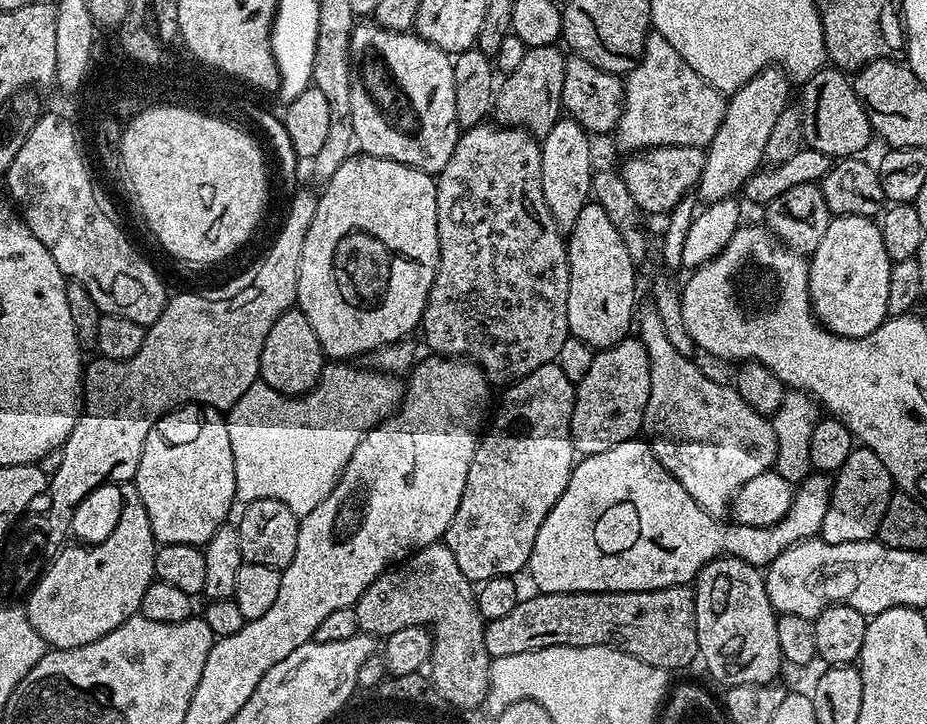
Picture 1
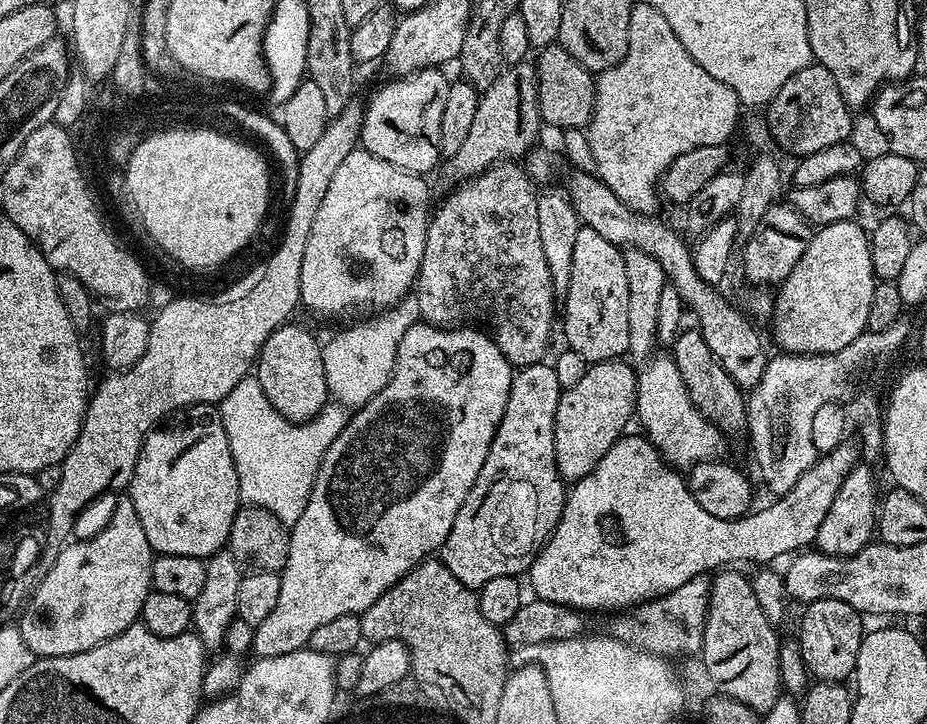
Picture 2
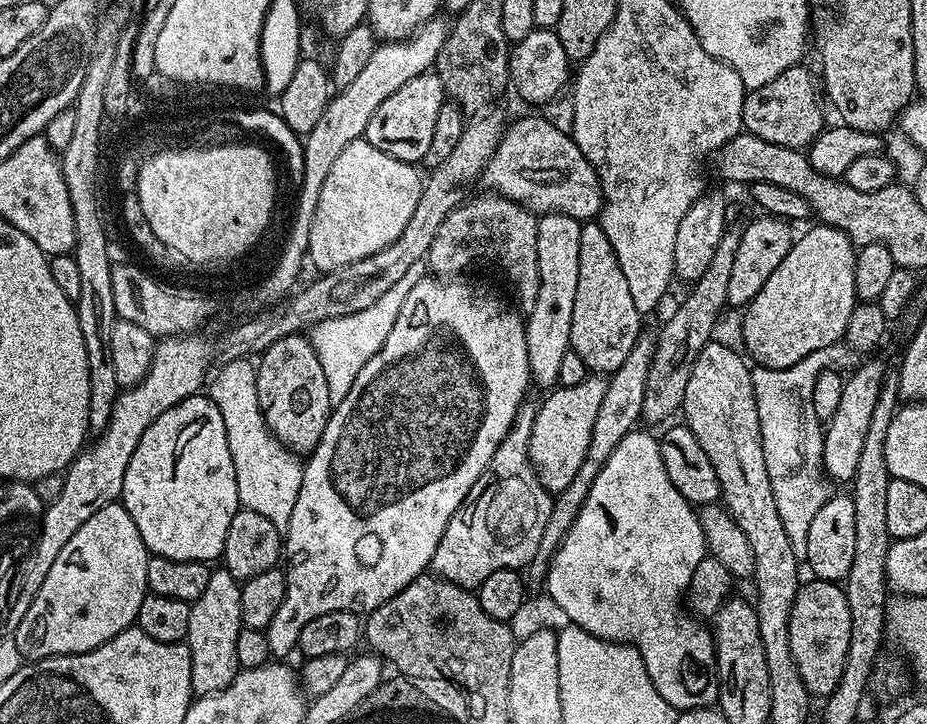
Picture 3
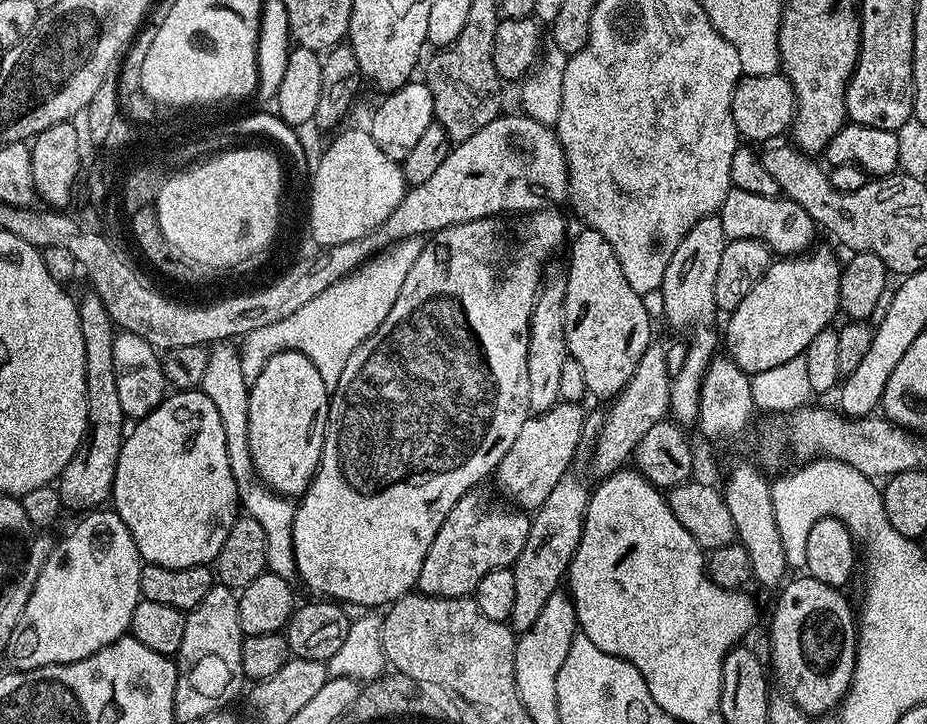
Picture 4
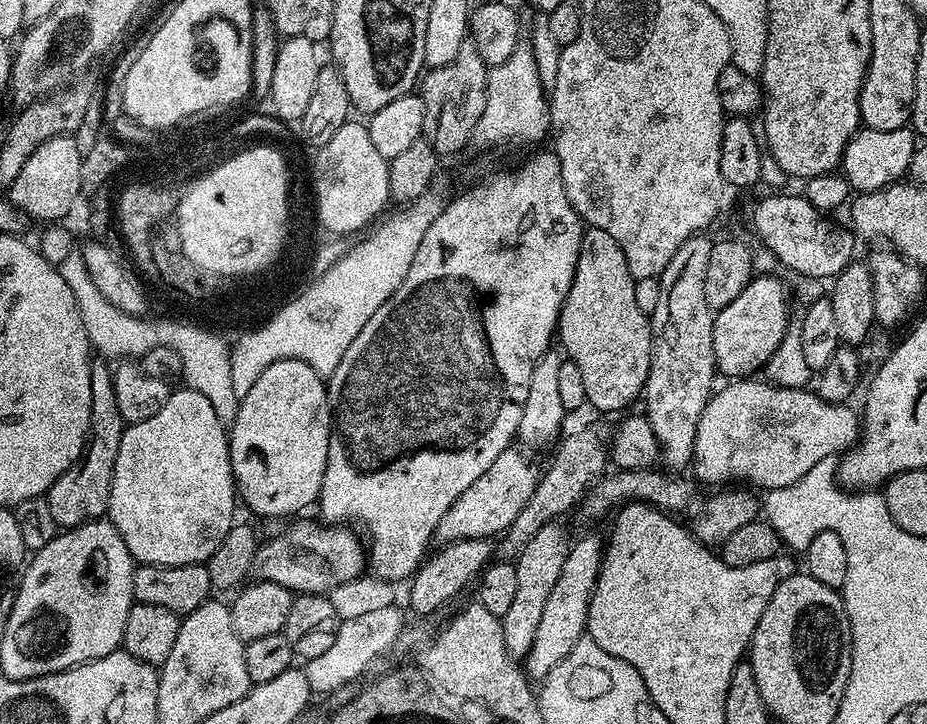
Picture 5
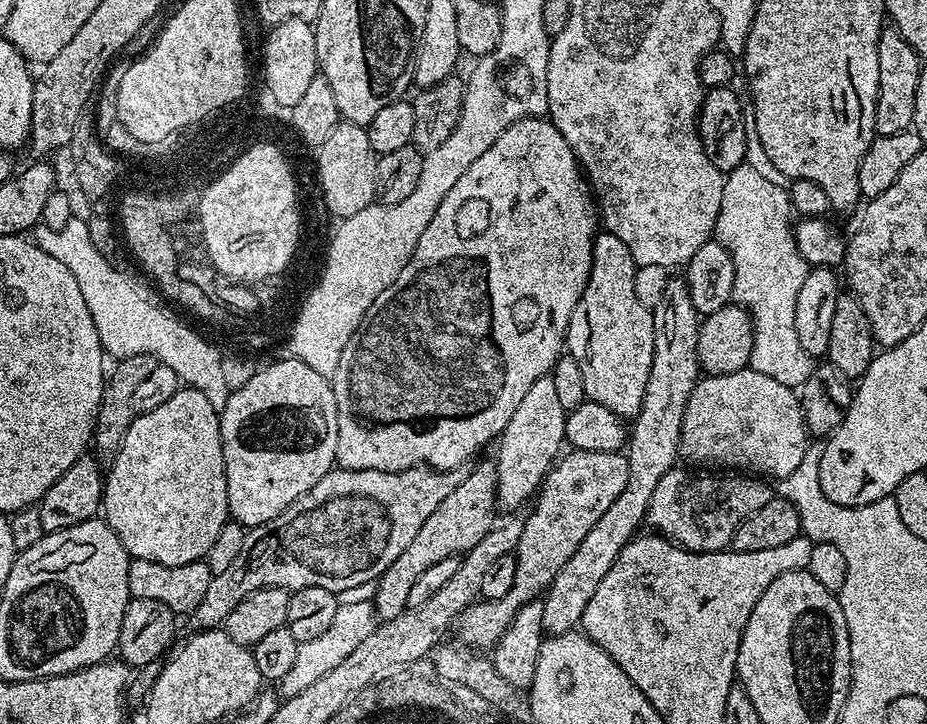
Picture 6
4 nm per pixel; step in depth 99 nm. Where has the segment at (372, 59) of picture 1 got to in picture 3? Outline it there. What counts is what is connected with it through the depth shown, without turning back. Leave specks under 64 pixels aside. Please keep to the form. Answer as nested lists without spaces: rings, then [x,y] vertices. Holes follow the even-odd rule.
[[[425,74],[414,78],[410,82],[406,82],[406,86],[394,90],[394,94],[390,94],[390,98],[386,98],[386,102],[382,102],[382,106],[378,106],[378,110],[374,110],[364,131],[363,139],[368,140],[370,146],[374,146],[394,158],[405,160],[407,164],[415,165],[417,162],[423,161],[426,150],[430,150],[430,141],[434,135],[434,121],[438,118],[438,110],[445,103],[446,93],[439,76]]]

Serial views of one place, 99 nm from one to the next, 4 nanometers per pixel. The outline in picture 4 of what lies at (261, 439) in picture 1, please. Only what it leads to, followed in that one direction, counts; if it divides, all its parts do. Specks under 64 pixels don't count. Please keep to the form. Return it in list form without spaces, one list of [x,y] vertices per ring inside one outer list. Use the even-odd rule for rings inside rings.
[[[232,342],[215,345],[208,354],[202,391],[210,398],[210,402],[214,402],[214,407],[218,409],[218,418],[222,418],[222,430],[226,430],[226,458],[230,458],[230,470],[236,483],[236,498],[243,515],[254,518],[254,522],[258,522],[258,526],[262,526],[266,534],[267,571],[292,582],[297,579],[294,554],[296,504],[289,497],[273,492],[254,470],[248,449],[249,387],[246,378],[242,378],[239,347]]]

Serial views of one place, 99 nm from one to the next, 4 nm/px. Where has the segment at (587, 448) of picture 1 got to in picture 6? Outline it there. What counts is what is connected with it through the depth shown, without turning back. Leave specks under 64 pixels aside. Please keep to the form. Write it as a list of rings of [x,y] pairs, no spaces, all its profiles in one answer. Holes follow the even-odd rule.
[[[495,463],[480,464],[469,476],[465,475],[460,484],[446,496],[442,506],[438,506],[434,514],[430,514],[430,518],[422,524],[422,530],[418,530],[414,542],[406,546],[406,550],[385,570],[375,585],[377,588],[374,611],[381,621],[397,620],[399,616],[405,615],[409,607],[408,599],[411,598],[416,583],[435,564],[440,564],[451,556],[463,557],[464,553],[478,546],[482,538],[486,538],[497,523],[496,504],[498,508],[499,486]]]

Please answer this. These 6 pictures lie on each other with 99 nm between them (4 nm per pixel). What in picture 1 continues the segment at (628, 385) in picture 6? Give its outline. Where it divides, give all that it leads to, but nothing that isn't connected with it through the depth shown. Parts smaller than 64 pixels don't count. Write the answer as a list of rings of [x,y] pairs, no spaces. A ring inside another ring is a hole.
[[[590,202],[582,206],[582,214],[578,214],[578,222],[567,233],[568,269],[570,270],[570,294],[566,294],[566,318],[568,330],[571,335],[577,336],[586,342],[592,349],[612,348],[620,340],[633,331],[634,316],[632,311],[636,308],[636,267],[637,261],[632,260],[630,251],[626,250],[622,234],[610,222],[609,215],[602,206]]]

